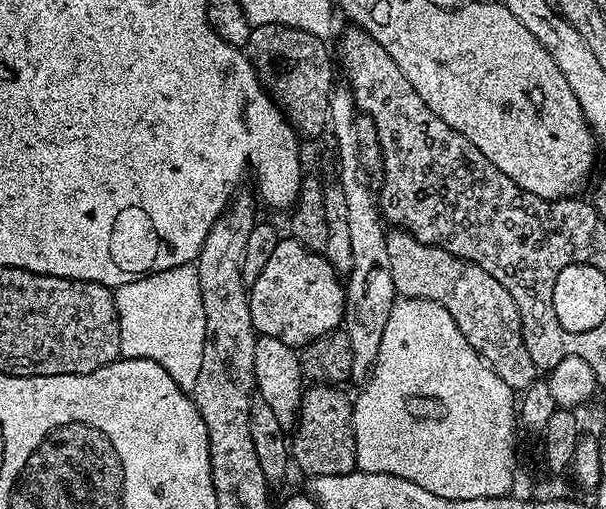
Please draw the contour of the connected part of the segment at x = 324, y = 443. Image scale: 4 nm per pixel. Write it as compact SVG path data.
M313 383L305 387L304 396L300 399L300 415L290 436L290 456L298 467L304 471L305 477L318 475L342 475L357 471L356 443L354 442L354 426L352 425L353 397L344 393L345 389L331 384Z

